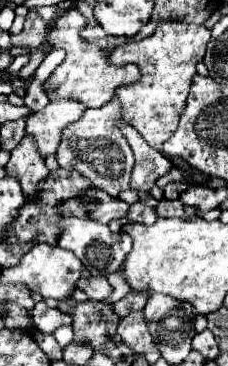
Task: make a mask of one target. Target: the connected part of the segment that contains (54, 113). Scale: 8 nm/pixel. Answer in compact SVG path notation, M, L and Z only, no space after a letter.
M51 100L27 120L27 134L37 136L37 146L43 156L55 154L61 142L61 132L77 122L85 110L85 104L79 100Z

